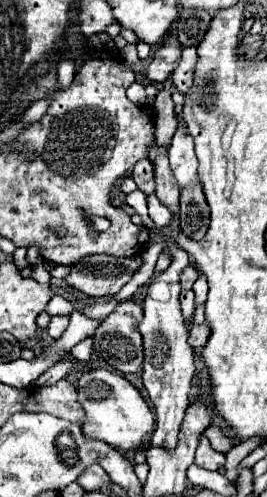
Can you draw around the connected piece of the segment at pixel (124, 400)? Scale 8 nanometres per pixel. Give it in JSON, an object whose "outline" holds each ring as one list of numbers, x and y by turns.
{"outline":[[110,370,84,372,78,382,78,402,86,412,86,420,82,424,86,438,102,440,122,452,128,452,140,448,154,432,154,412,142,398,140,390,124,376]]}

